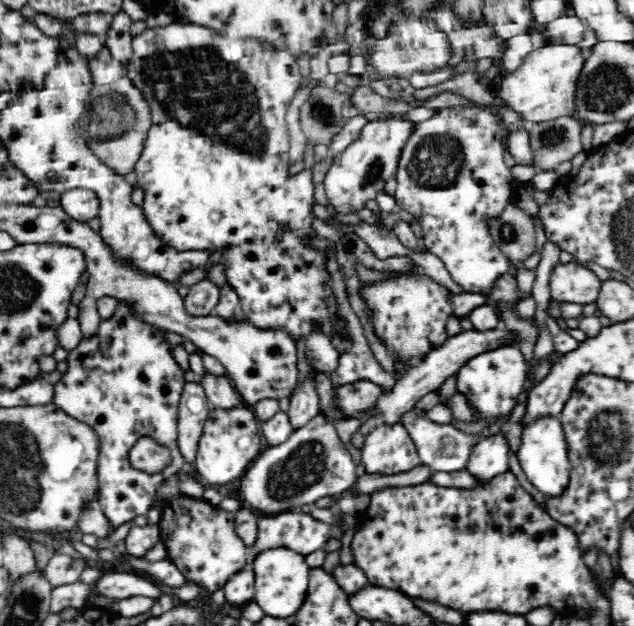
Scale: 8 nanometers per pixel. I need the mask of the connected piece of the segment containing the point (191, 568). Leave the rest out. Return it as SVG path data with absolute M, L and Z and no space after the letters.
M177 473L167 477L157 486L150 509L159 510L158 530L169 553L168 559L187 579L204 583L210 589L209 593L213 593L225 585L230 575L246 567L248 547L235 530L237 516L234 511L211 504L203 497L186 495L181 492L179 485L180 477Z

